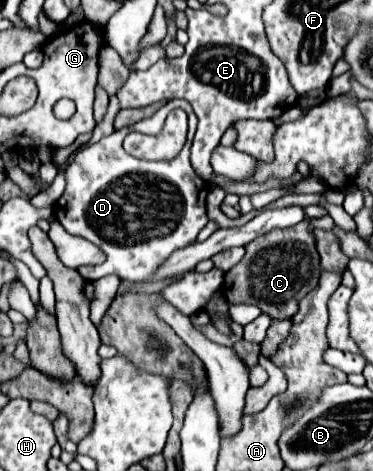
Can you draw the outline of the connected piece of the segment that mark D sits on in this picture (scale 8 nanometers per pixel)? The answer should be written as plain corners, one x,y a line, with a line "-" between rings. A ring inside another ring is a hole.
169,100
161,110
157,110
153,118
145,118
133,126
115,130
111,136
101,138
99,144
85,146
77,152
75,160
65,170
67,188
53,208
55,218
69,234
87,238
107,256
107,260
99,266
77,268
85,280
93,282
107,274
117,274
121,280
131,282
153,280
159,266
175,250
185,248
197,240
197,234
209,222
209,218
205,208
207,182
203,182
189,164
189,148
195,128
197,116
191,104
185,100
-
175,108
183,108
187,112
188,134
181,152
173,160
147,162
123,150
123,138
131,130
143,134
159,134
165,126
167,114
-
147,214
149,220
143,222
-
149,222
153,222
153,226
149,226

